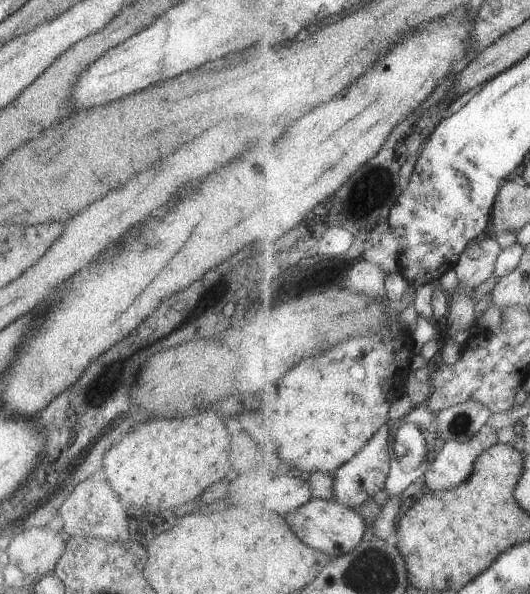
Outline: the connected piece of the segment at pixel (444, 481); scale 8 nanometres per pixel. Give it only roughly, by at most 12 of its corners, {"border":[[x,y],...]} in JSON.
{"border":[[486,424],[467,442],[441,443],[425,490],[445,492],[472,475],[499,442]]}

